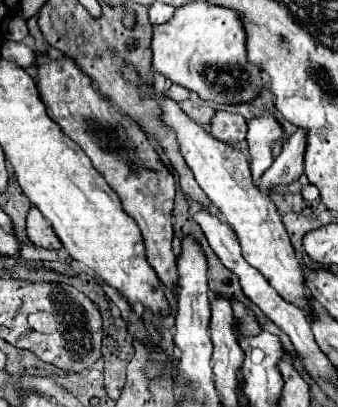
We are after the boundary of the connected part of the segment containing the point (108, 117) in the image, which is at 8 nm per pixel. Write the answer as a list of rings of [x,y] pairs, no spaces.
[[[48,55],[38,57],[36,85],[40,97],[54,123],[80,145],[90,157],[94,169],[106,179],[122,201],[124,213],[130,215],[142,233],[148,263],[156,271],[158,279],[168,287],[178,287],[178,269],[172,255],[172,205],[174,205],[174,179],[172,173],[162,165],[158,153],[150,145],[144,131],[122,115],[112,101],[100,95],[92,85],[92,79],[84,75],[72,59],[54,61]]]

